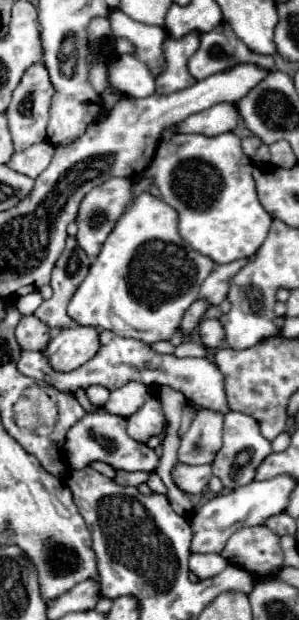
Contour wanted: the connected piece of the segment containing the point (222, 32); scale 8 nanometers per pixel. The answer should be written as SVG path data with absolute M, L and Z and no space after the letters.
M221 23L213 31L201 33L201 45L189 59L189 73L195 79L205 79L213 73L225 71L237 63L255 63L265 69L273 69L273 57L253 53L227 23Z

